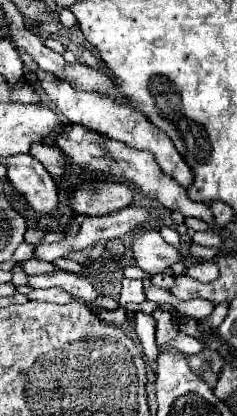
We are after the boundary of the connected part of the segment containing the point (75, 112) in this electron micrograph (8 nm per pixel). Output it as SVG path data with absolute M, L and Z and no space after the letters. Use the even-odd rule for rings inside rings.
M18 53L18 55L22 59L26 71L36 75L40 87L44 89L48 99L56 105L60 115L68 117L68 123L82 123L88 129L96 129L98 133L104 133L110 139L120 139L120 141L126 141L128 145L132 145L136 149L152 151L166 175L174 177L182 187L188 187L192 183L194 175L192 175L190 167L186 167L186 163L180 157L180 153L176 151L176 147L172 147L172 139L168 139L168 135L164 135L164 131L154 127L140 111L130 109L130 107L122 107L114 99L108 99L104 95L96 95L94 91L92 93L90 91L76 91L76 87L72 87L70 83L64 83L62 79L56 79L56 75L48 75L48 71L40 71L36 67L36 63L32 63L32 59L28 59L28 55L24 55L24 53Z

